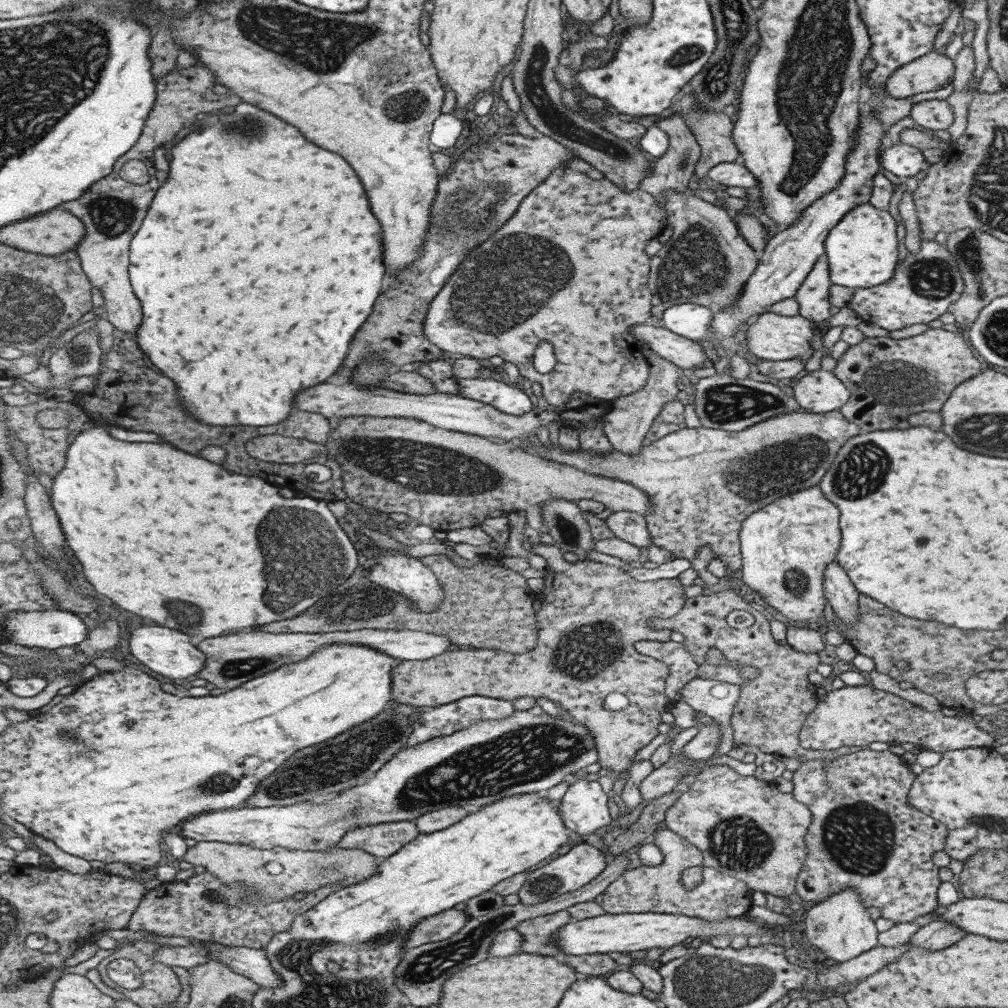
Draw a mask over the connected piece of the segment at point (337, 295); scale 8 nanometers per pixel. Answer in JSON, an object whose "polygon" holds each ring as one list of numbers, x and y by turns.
{"polygon":[[241,102,237,105,237,108,232,108,235,112,231,114,217,114,215,116,215,124,202,124,197,132,187,132,181,135,177,144,171,148,172,161,169,163,171,172,168,173,167,179,161,185,161,189,157,192,155,200,149,210,148,217,145,218,144,225,141,226,139,232,132,240,131,248,131,266,130,274,132,279,132,285,136,291,137,298,140,298,141,304,143,304,143,310,145,310,145,322,141,325,141,329,137,331,137,344,139,348,148,356,151,360,152,367,159,370,163,375,172,378,177,382,179,388,178,393,180,396,181,404,187,407,193,414,203,422,207,424,213,424,213,426,267,426,276,425,281,421,288,420,290,414,295,410,296,396,295,392,299,392,301,388,309,388,309,386,320,385,321,382,325,382,327,378,331,378,333,374,337,374,337,370,341,368,343,360,348,358,347,352,349,352,349,346,357,334,357,330,367,322,367,318,371,318,376,310,375,300,379,298,381,294,381,284,383,284,383,278,385,278,385,264,383,264,383,226,381,222,375,218,375,214,371,212,371,204,369,204,369,198,367,198,367,192,357,176,357,172,353,170,353,166,349,166,349,162,335,154,335,152,329,152,329,150,323,150,319,146,315,146,313,142,305,140,305,136,291,124,283,122,281,118,277,118,275,114,271,112,265,112,265,110,259,110,257,106,253,104,247,104,247,102]]}

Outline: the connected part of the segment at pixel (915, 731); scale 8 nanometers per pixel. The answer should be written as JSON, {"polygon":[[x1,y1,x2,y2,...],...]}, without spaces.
{"polygon":[[845,686,839,690,827,689,823,700,807,714,799,729,798,742,807,750,831,750,840,747,851,749,866,748,871,742,882,742,892,745,909,743,913,748,947,752,949,750,991,747,995,741,994,734,985,733,973,716,943,716,940,711,925,712,921,708,875,690,871,686]]}

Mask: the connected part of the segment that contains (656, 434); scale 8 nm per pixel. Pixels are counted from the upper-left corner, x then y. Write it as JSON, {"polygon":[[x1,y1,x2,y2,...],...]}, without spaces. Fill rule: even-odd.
{"polygon":[[676,398,662,404,661,410,650,424,647,434,650,442,685,428,685,423,683,423,684,404,685,401,681,398]]}

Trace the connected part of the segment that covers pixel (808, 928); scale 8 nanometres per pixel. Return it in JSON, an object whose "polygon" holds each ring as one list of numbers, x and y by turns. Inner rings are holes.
{"polygon":[[843,889,810,906,798,932,804,932,809,944,824,953,829,962,842,963,857,958,876,946,878,932,873,922,857,891]]}

